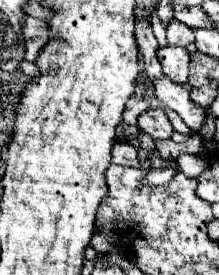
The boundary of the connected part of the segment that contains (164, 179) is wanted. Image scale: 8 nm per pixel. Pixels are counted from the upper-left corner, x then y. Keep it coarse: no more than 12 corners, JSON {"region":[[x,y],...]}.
{"region":[[177,167],[151,169],[145,185],[169,185]]}

